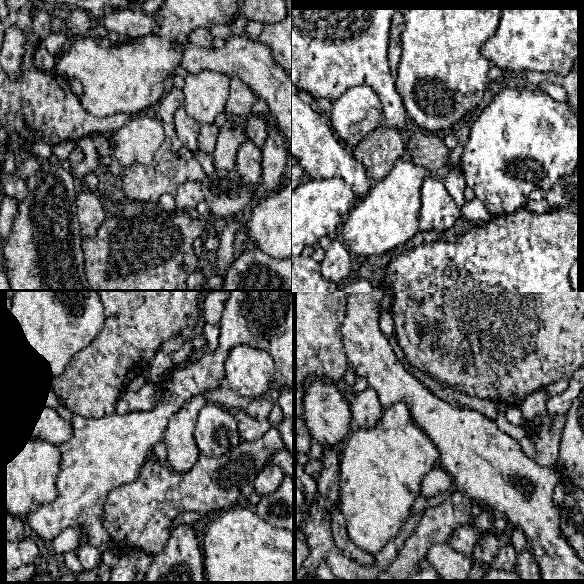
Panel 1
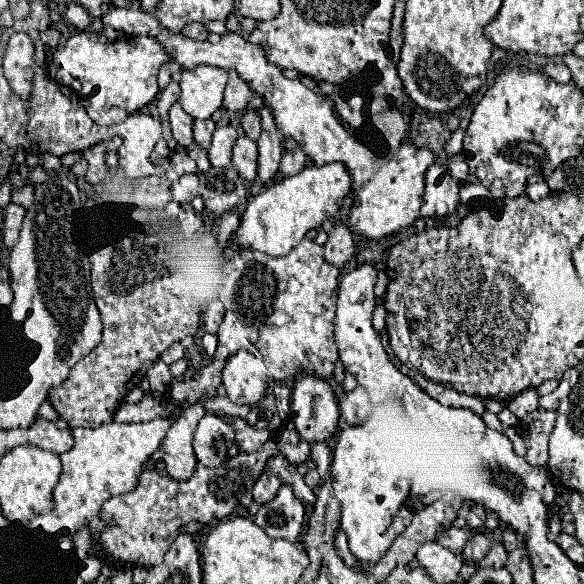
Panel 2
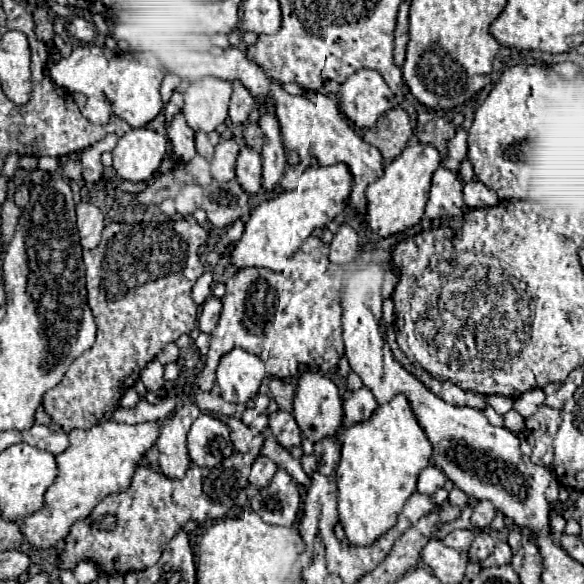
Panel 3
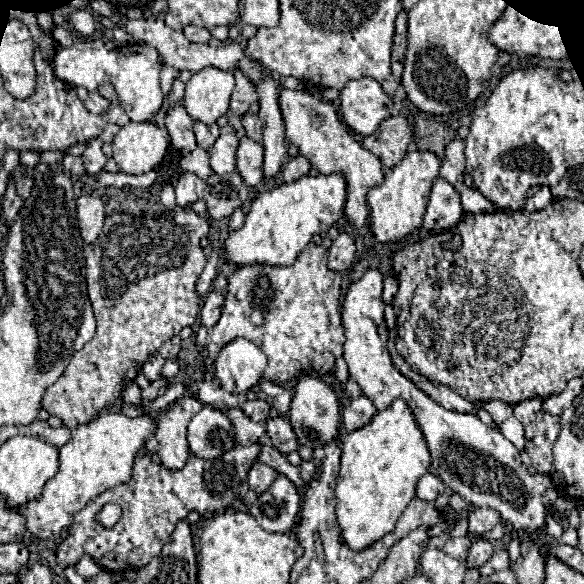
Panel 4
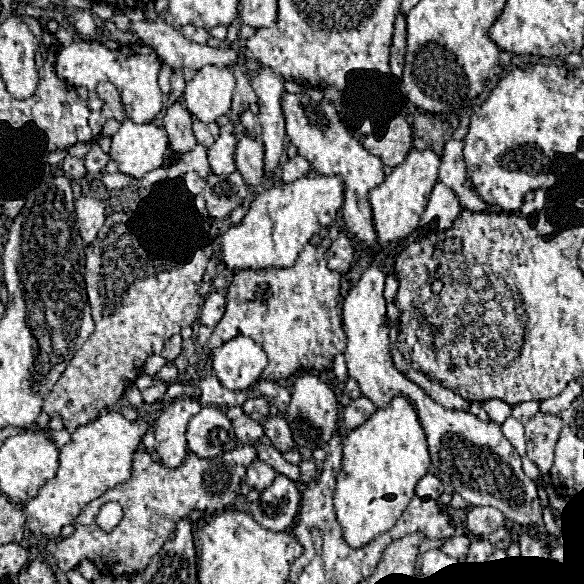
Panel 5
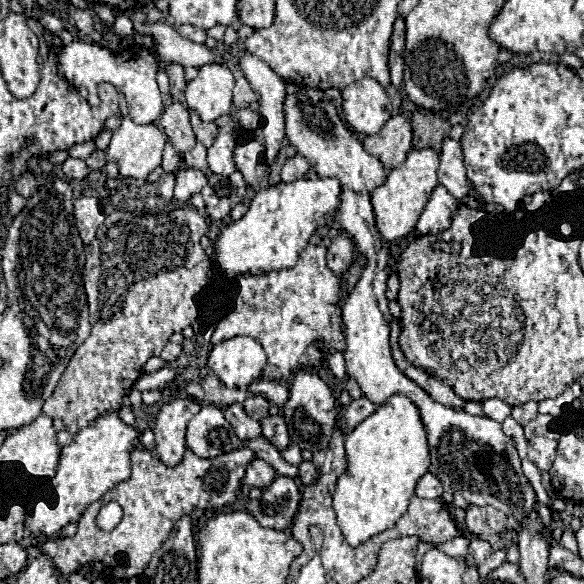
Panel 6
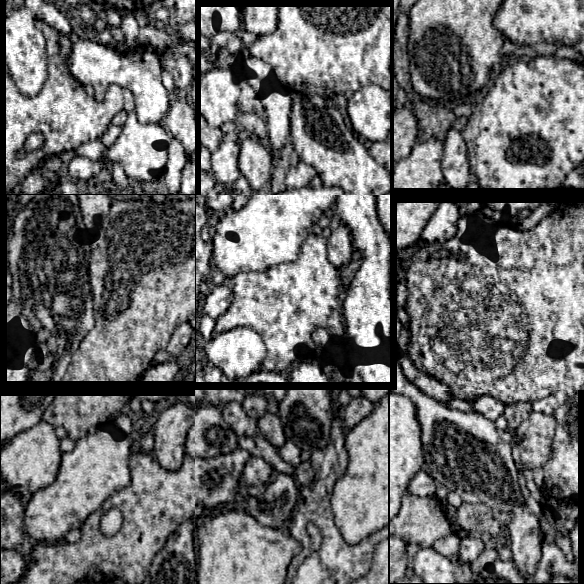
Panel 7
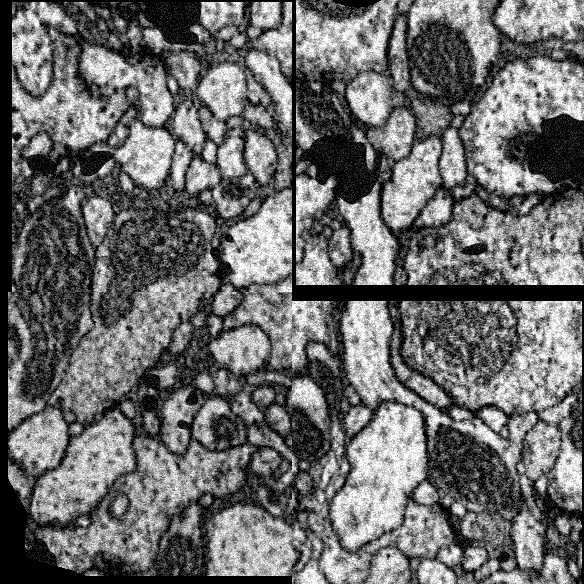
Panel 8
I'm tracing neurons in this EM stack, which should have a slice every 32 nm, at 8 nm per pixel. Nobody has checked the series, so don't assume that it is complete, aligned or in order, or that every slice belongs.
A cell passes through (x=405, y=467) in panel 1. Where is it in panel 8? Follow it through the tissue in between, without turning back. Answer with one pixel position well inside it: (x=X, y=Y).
(x=387, y=459)

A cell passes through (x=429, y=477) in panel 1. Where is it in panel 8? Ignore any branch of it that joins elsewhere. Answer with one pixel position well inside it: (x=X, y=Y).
(x=426, y=494)

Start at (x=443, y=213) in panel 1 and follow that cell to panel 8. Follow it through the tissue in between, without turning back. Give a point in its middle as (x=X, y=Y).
(x=438, y=212)

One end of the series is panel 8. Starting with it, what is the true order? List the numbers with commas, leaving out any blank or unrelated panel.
8, 7, 6, 5, 4, 3, 2, 1

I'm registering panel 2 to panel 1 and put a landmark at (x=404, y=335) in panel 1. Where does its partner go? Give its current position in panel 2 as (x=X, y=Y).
(x=394, y=333)

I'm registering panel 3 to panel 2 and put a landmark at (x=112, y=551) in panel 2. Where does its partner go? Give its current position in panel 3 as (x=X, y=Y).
(x=106, y=551)

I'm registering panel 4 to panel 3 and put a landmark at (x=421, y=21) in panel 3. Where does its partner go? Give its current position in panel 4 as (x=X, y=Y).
(x=420, y=28)

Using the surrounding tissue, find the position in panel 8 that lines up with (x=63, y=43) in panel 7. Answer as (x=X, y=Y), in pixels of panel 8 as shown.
(x=68, y=46)

